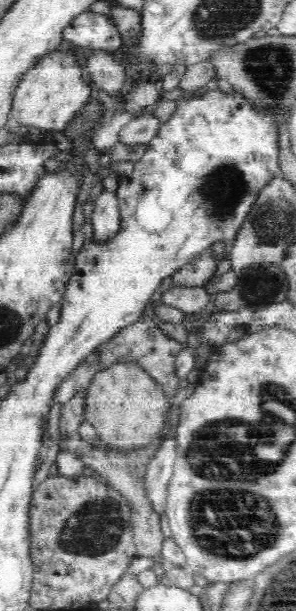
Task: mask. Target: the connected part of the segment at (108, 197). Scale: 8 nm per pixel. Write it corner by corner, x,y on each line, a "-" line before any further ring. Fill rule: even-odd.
103,190
95,201
91,214
93,240
106,242
120,232
121,218
116,192

